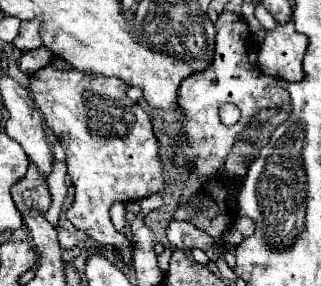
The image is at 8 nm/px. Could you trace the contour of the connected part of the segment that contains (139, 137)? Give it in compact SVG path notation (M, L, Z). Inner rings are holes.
M48 64L46 68L40 68L30 78L30 92L34 96L36 106L44 114L46 124L56 132L60 146L66 152L66 164L68 164L68 176L76 188L74 204L66 212L68 220L86 232L90 238L94 238L102 246L114 246L122 252L124 260L130 262L130 240L116 232L116 228L110 222L110 206L114 202L130 202L130 200L142 200L150 194L158 194L168 186L168 180L164 178L164 166L160 160L160 142L154 136L152 124L148 114L134 104L126 96L128 86L120 82L118 78L88 78L88 74L80 74L78 70L62 72Z

